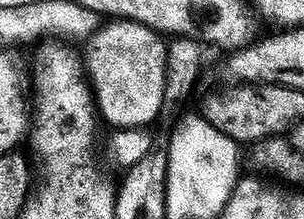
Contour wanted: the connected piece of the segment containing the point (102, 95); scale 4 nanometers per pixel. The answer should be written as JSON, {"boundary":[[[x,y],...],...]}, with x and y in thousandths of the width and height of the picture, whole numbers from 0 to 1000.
{"boundary":[[[398,87],[319,137],[289,192],[286,352],[299,374],[313,475],[342,566],[349,553],[352,566],[375,571],[375,594],[461,594],[467,580],[490,580],[484,571],[526,525],[530,493],[546,493],[539,425],[549,205],[543,187],[536,196],[526,183],[539,187],[487,114],[454,114],[444,96]]]}

